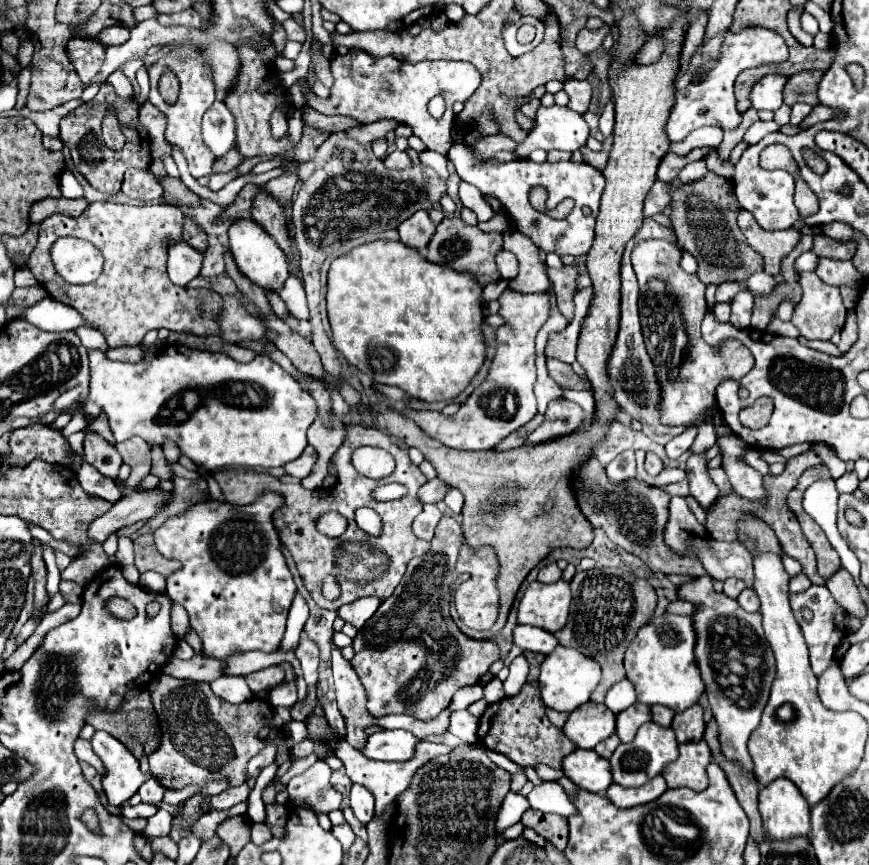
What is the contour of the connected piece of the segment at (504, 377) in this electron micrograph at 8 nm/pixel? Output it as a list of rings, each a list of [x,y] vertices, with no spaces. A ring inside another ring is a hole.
[[[506,289],[500,297],[498,315],[504,319],[504,325],[496,329],[496,355],[490,363],[488,375],[482,385],[478,385],[466,403],[454,415],[442,415],[438,411],[416,411],[410,407],[396,409],[398,413],[412,419],[428,437],[434,437],[446,447],[482,451],[496,447],[512,431],[526,425],[536,411],[536,397],[532,387],[536,383],[536,333],[552,315],[552,295],[542,293],[520,293]],[[510,397],[510,403],[508,403]]]

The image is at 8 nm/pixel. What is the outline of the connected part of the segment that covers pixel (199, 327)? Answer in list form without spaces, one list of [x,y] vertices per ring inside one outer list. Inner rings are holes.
[[[98,201],[90,203],[88,209],[80,217],[66,217],[66,215],[52,215],[40,225],[40,237],[38,245],[30,255],[28,269],[34,273],[34,277],[44,285],[50,297],[56,301],[62,301],[70,307],[74,307],[88,323],[92,323],[104,337],[108,347],[130,347],[130,345],[140,345],[144,335],[152,329],[170,329],[170,331],[180,331],[180,333],[192,333],[200,337],[210,337],[210,335],[220,335],[220,321],[216,315],[222,311],[222,297],[208,289],[201,289],[200,296],[194,295],[186,287],[176,287],[166,275],[166,265],[164,265],[164,237],[178,237],[182,229],[184,215],[178,207],[174,205],[148,205],[148,207],[132,207],[132,205],[118,205],[112,201]],[[60,235],[74,235],[80,239],[92,241],[104,255],[104,273],[88,285],[72,285],[66,283],[56,275],[52,269],[52,263],[48,259],[48,249],[50,245],[60,237]]]

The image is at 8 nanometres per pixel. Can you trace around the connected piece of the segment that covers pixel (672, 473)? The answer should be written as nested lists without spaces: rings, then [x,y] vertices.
[[[636,451],[636,461],[638,461],[638,477],[648,485],[664,485],[664,483],[670,483],[670,481],[682,481],[686,477],[684,470],[670,467],[665,467],[656,477],[646,475],[644,473],[644,451],[642,451],[640,459],[638,459],[638,451]]]

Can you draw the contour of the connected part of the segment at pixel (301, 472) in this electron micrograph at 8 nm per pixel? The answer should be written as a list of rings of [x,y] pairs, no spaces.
[[[306,445],[306,447],[308,449],[304,449],[298,459],[294,459],[294,461],[290,461],[290,463],[284,465],[284,471],[288,475],[294,475],[294,477],[302,479],[302,477],[306,477],[312,471],[312,465],[316,461],[316,451],[314,451],[312,445]]]

